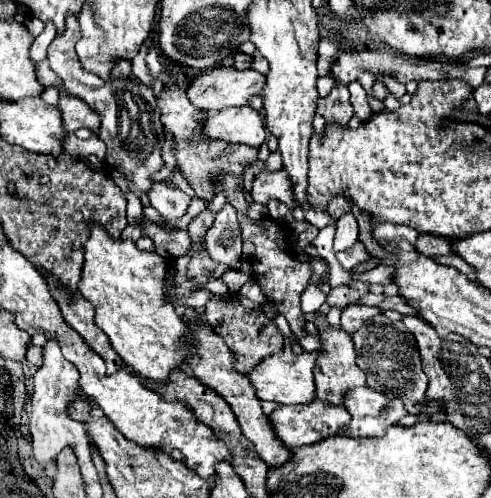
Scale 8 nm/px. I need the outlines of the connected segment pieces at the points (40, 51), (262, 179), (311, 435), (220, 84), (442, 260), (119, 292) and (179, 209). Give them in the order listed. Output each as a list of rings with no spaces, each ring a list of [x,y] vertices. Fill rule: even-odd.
[[[45,26],[45,30],[33,40],[31,48],[29,48],[29,58],[33,62],[41,62],[47,58],[47,46],[55,40],[55,30],[53,26]]]
[[[285,170],[259,172],[251,184],[251,198],[259,204],[267,204],[275,198],[285,202],[289,208],[297,206],[297,202],[293,202],[293,190],[289,186],[289,180],[285,178]]]
[[[315,398],[313,402],[307,402],[301,406],[279,406],[277,410],[273,410],[269,414],[269,422],[273,426],[275,436],[287,448],[297,448],[297,446],[319,442],[321,438],[327,438],[333,434],[341,434],[341,426],[345,426],[345,422],[349,422],[349,412],[343,406]]]
[[[215,66],[191,78],[187,98],[203,112],[217,112],[227,106],[245,106],[251,96],[261,92],[263,84],[265,76],[255,70]]]
[[[456,254],[435,256],[433,260],[435,260],[439,264],[454,267],[458,271],[468,275],[469,277],[475,276],[475,270],[473,270],[473,267],[469,266],[469,264],[467,264],[461,257],[456,256]]]
[[[97,222],[89,226],[83,256],[85,262],[77,290],[91,302],[95,324],[107,334],[113,350],[133,372],[141,378],[165,382],[169,370],[181,366],[185,354],[191,350],[189,344],[183,344],[189,326],[163,298],[167,262],[159,254],[137,250],[133,240],[113,240]]]
[[[157,182],[147,192],[149,204],[165,218],[165,220],[177,220],[183,216],[183,212],[189,206],[189,194],[179,190],[177,186],[171,186],[169,182]]]

